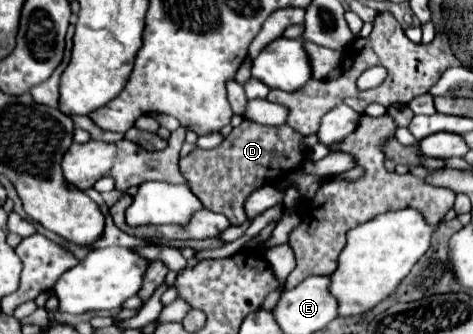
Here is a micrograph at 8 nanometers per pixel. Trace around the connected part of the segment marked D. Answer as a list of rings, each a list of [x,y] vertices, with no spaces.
[[[243,120],[241,126],[233,128],[231,134],[213,150],[195,148],[185,158],[179,160],[179,168],[191,192],[201,200],[211,212],[227,216],[229,224],[241,226],[247,216],[243,210],[245,198],[263,184],[273,184],[283,172],[299,170],[305,160],[307,148],[297,134],[287,124],[283,126],[261,126],[249,120]]]

